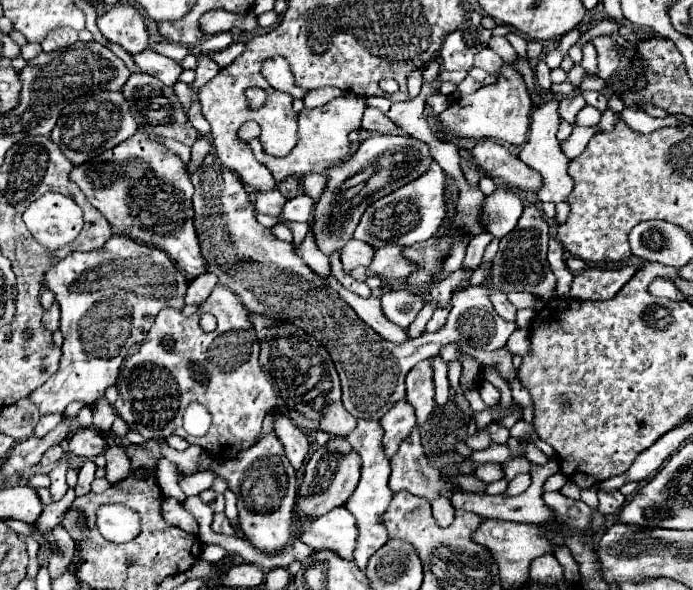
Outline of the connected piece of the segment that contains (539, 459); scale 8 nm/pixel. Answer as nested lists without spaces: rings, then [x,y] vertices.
[[[528,446],[528,448],[526,448],[526,458],[528,458],[530,462],[538,464],[538,466],[544,466],[544,464],[548,462],[548,456],[546,456],[540,448],[536,448],[536,446]]]

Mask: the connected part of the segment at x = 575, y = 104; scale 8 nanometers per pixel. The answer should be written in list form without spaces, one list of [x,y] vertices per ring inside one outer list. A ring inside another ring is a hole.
[[[581,95],[573,98],[564,99],[560,101],[558,112],[562,119],[570,122],[570,124],[576,124],[576,114],[586,105],[586,101]]]

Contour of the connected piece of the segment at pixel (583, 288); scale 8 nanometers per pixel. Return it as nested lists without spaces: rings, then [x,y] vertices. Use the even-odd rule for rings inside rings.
[[[624,266],[618,270],[598,270],[588,268],[574,276],[570,298],[580,300],[608,300],[618,294],[618,290],[634,276],[638,266]]]

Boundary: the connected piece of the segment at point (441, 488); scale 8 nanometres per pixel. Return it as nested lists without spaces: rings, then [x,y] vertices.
[[[418,432],[410,434],[403,440],[390,464],[392,464],[392,474],[388,484],[394,492],[408,490],[410,494],[424,496],[428,500],[434,500],[438,494],[446,496],[452,494],[440,480],[440,470],[428,464]]]

